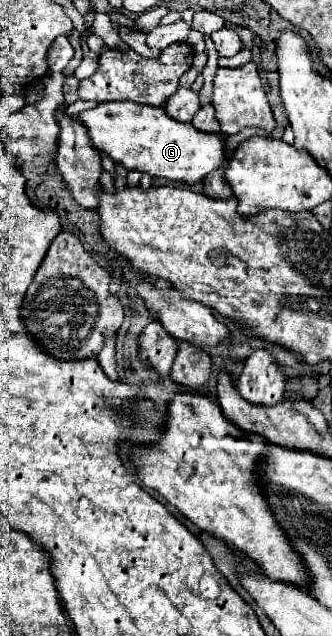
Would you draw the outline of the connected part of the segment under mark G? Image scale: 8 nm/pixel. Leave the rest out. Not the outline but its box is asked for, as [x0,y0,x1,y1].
[76,100,226,184]

